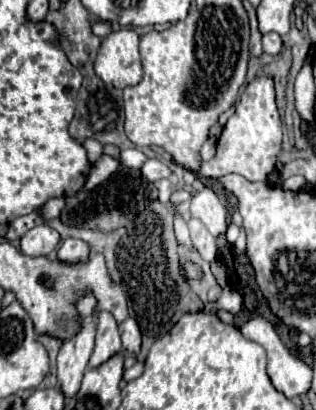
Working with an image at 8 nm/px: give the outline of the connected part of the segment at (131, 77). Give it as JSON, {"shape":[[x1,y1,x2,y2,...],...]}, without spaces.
{"shape":[[119,28,103,38,95,58,95,74,121,90,141,82,139,36,135,30]]}

